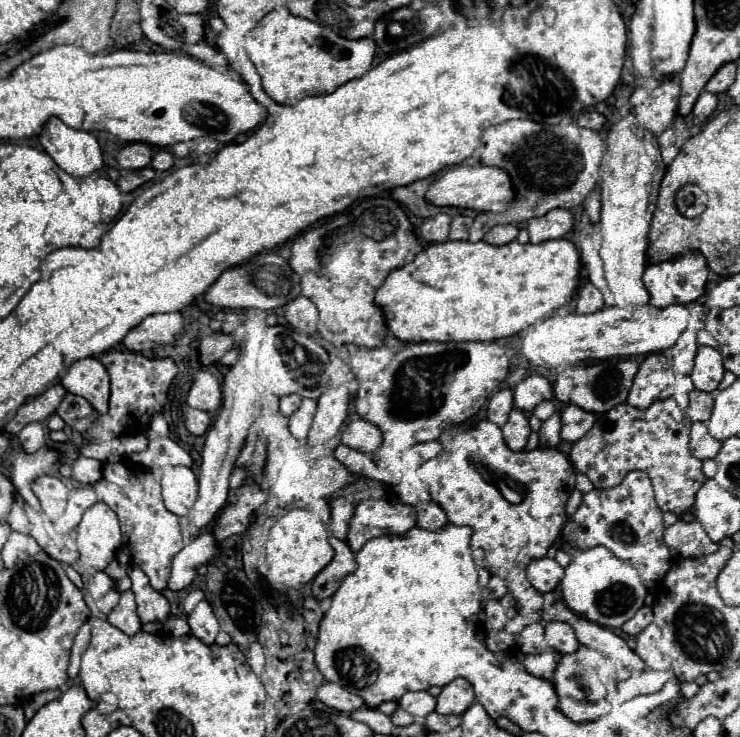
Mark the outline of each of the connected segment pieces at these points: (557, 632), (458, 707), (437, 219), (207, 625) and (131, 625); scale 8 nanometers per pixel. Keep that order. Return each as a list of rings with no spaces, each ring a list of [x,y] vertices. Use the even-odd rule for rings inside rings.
[[[566,622],[544,624],[544,636],[546,636],[546,644],[558,654],[574,652],[578,648],[578,642],[574,638],[574,630],[570,630],[570,626]]]
[[[456,678],[450,684],[442,688],[442,694],[438,696],[438,714],[456,714],[460,716],[470,704],[474,702],[474,688],[466,678]]]
[[[438,214],[434,218],[424,220],[424,224],[420,228],[422,238],[426,242],[444,242],[444,240],[448,240],[448,236],[450,236],[450,222],[452,222],[452,218],[446,216],[446,214]]]
[[[200,602],[196,606],[196,610],[188,616],[188,626],[190,626],[190,634],[194,638],[198,638],[202,644],[212,646],[218,632],[220,632],[220,624],[212,614],[212,608],[208,602]]]
[[[122,592],[120,594],[120,600],[118,604],[108,612],[106,620],[110,626],[122,630],[124,634],[128,636],[134,636],[138,630],[140,630],[140,622],[136,618],[136,612],[134,612],[134,596],[132,592]]]

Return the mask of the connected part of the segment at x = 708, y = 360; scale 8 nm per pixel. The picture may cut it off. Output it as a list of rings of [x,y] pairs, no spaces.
[[[702,346],[696,356],[694,370],[690,374],[696,390],[700,392],[714,392],[718,390],[722,378],[724,378],[724,366],[722,366],[722,354],[716,348]]]

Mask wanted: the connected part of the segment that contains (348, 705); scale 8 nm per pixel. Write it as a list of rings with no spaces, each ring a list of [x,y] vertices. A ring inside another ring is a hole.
[[[324,680],[318,690],[316,690],[316,698],[332,708],[338,708],[342,712],[350,712],[362,706],[362,698],[358,698],[356,694],[350,694],[348,690],[344,690],[338,682],[330,682]]]

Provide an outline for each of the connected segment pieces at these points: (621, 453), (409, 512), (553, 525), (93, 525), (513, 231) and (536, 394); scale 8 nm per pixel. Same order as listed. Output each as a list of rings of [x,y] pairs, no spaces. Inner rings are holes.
[[[674,398],[654,402],[646,410],[638,410],[636,406],[622,402],[614,408],[610,408],[606,414],[596,416],[596,422],[590,428],[590,432],[572,446],[570,460],[572,460],[576,470],[580,470],[582,474],[586,474],[592,480],[594,488],[616,486],[626,476],[626,472],[630,472],[634,468],[644,470],[652,480],[660,508],[672,510],[676,514],[684,514],[686,510],[692,508],[694,494],[706,478],[702,472],[702,462],[690,454],[690,426],[692,426],[692,420],[688,418],[686,410],[682,410],[678,406],[678,402]]]
[[[368,498],[354,506],[348,544],[356,550],[364,546],[374,536],[380,534],[402,534],[416,524],[416,508],[400,500],[388,498]]]
[[[486,420],[474,426],[472,430],[458,434],[454,440],[444,442],[444,452],[438,458],[428,460],[418,474],[430,486],[432,492],[438,492],[434,494],[434,498],[446,510],[448,520],[452,524],[470,526],[474,530],[470,546],[476,564],[486,566],[492,574],[498,574],[508,582],[510,592],[516,596],[518,610],[522,614],[532,614],[534,610],[542,610],[542,594],[534,590],[534,586],[528,582],[526,568],[530,566],[532,560],[544,558],[548,554],[550,546],[560,536],[562,526],[566,522],[564,506],[570,492],[576,486],[574,470],[568,458],[554,448],[512,452],[504,442],[500,426]]]
[[[94,504],[86,510],[78,532],[78,560],[94,570],[106,570],[106,566],[116,558],[120,546],[120,528],[116,514],[104,506]]]
[[[494,226],[484,236],[484,240],[492,246],[502,246],[502,244],[508,244],[516,238],[518,238],[518,228],[516,226]]]
[[[530,374],[514,388],[514,408],[516,410],[530,412],[534,410],[538,402],[552,399],[552,386],[542,374]]]

